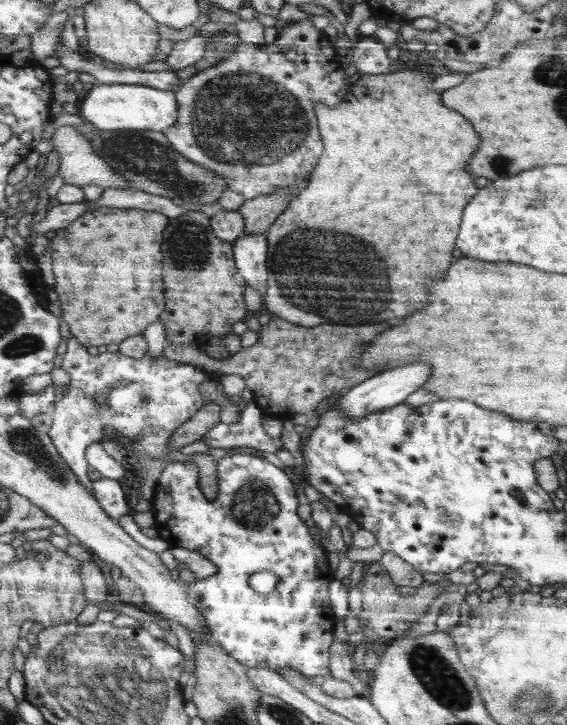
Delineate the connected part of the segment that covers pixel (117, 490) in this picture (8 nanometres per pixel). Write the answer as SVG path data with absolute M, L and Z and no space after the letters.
M103 477L95 482L95 495L98 497L104 510L117 521L122 516L134 513L134 508L128 502L126 490L122 488L119 480Z

